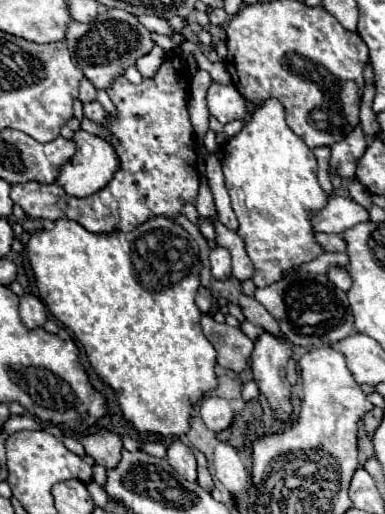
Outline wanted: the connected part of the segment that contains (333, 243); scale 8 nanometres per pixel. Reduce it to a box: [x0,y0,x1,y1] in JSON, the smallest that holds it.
[317,235,347,253]

